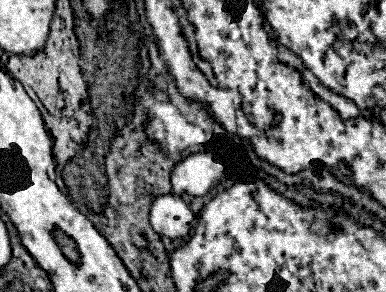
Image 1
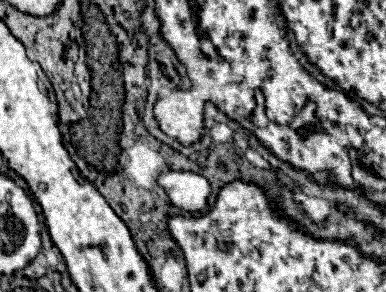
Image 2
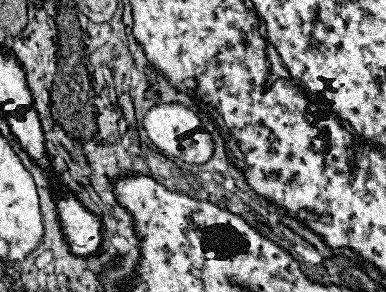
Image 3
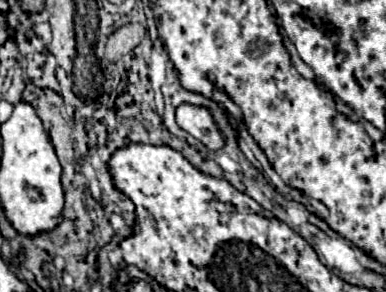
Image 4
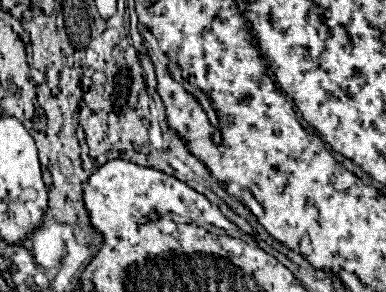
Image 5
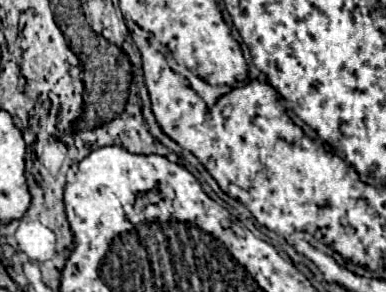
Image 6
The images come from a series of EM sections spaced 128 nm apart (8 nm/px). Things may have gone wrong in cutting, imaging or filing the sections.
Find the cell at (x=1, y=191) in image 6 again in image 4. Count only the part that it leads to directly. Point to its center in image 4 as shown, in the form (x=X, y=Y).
(x=31, y=183)

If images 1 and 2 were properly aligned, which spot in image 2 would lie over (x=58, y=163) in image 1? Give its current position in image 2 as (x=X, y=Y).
(x=79, y=143)

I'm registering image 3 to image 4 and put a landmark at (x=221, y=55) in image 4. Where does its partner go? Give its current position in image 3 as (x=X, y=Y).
(x=199, y=68)

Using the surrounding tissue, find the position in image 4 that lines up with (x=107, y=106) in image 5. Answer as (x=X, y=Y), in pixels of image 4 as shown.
(x=118, y=82)

